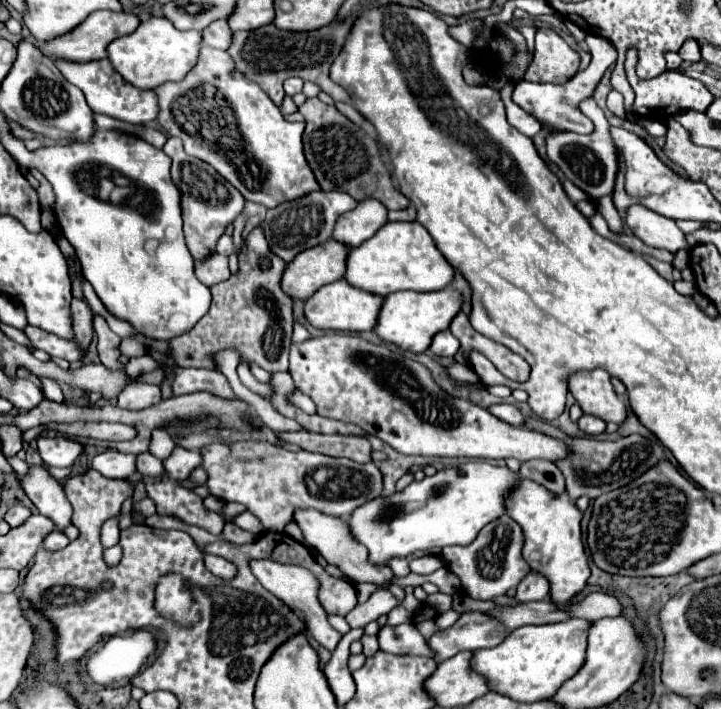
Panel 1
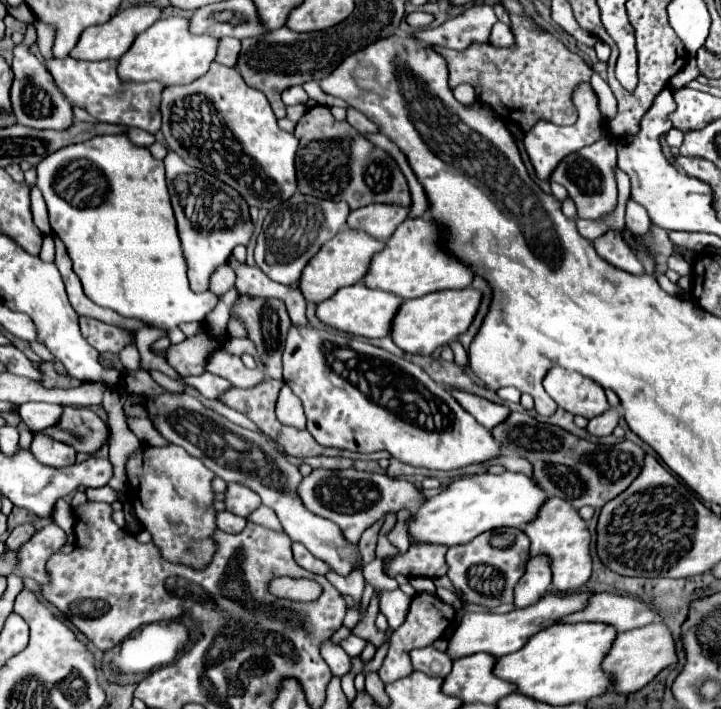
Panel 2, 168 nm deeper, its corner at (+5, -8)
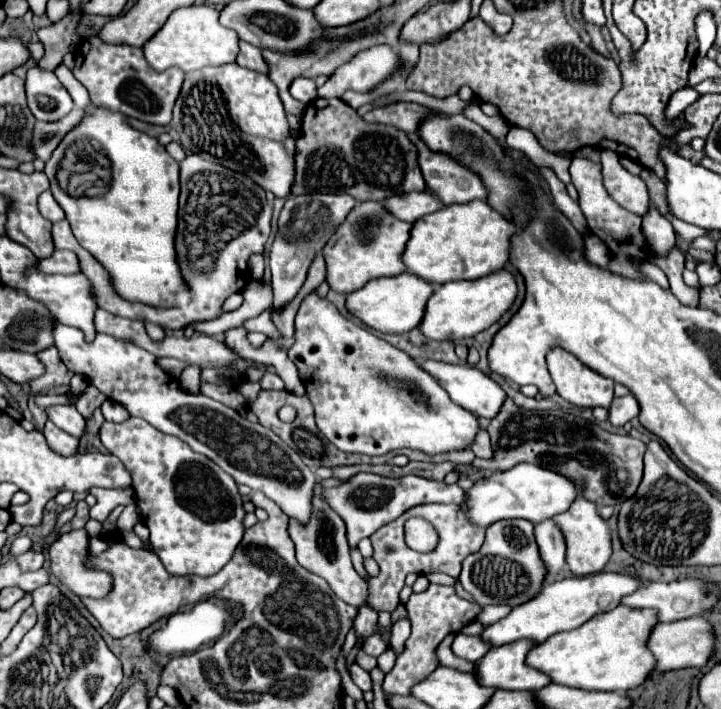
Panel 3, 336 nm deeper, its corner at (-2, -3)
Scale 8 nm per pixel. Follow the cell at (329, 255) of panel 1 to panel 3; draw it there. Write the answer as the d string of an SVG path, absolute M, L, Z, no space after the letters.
M359 202L323 248L323 258L327 264L325 280L329 288L339 294L349 294L373 278L401 274L405 268L401 254L409 240L409 230L409 222L389 216L379 202Z

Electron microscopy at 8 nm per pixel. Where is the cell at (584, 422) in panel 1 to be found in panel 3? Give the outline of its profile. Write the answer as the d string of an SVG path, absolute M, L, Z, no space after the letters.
M627 394L623 398L615 398L609 406L609 422L613 426L623 426L629 420L637 418L637 414L639 414L639 404L631 394Z

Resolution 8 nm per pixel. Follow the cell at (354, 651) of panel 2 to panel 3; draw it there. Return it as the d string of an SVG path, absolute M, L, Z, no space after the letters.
M369 636L365 642L363 642L363 652L367 652L367 654L371 654L371 656L379 656L383 650L387 648L387 644L379 638L379 636Z

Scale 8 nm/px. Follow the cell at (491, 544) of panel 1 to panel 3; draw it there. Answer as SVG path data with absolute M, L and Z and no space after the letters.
M499 520L487 528L481 550L463 560L459 582L479 606L517 606L531 600L541 590L543 576L545 568L535 544L533 524L529 520Z

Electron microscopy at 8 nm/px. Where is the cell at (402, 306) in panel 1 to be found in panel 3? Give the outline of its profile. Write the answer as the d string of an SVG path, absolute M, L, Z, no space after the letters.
M497 270L489 276L483 276L479 280L455 280L439 286L427 306L423 320L419 322L419 330L429 340L461 340L471 338L477 332L489 328L493 322L499 320L499 316L513 304L517 296L517 284L513 274L505 270Z

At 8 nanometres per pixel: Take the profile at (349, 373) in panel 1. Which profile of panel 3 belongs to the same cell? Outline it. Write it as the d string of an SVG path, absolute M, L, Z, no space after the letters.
M309 294L295 316L295 344L289 348L289 358L299 370L299 376L307 388L307 396L315 408L315 424L323 436L343 452L359 452L369 456L381 456L391 450L411 448L425 454L443 454L469 448L479 434L479 420L473 412L467 412L437 384L437 380L425 372L411 356L377 338L375 334L359 328L351 320L343 318L337 308L315 294Z

